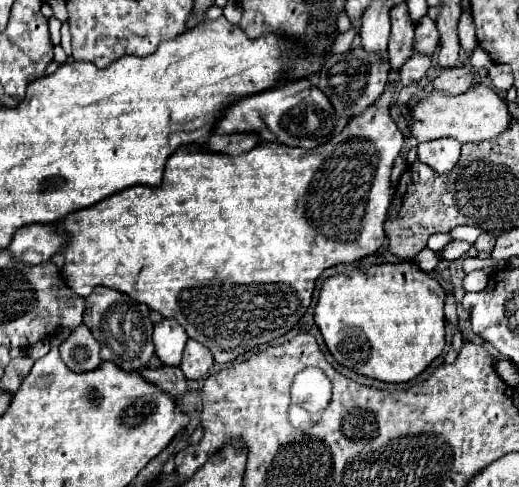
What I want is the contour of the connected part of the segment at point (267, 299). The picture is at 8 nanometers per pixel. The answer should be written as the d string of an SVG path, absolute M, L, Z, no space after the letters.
M393 83L379 97L377 103L373 103L371 107L367 107L367 111L363 111L361 115L351 119L349 125L345 127L345 131L341 135L337 135L335 139L331 139L329 145L313 147L309 151L299 149L299 147L295 149L295 147L287 147L287 145L273 145L273 143L259 143L249 153L237 155L237 157L209 153L207 149L179 149L167 161L165 179L163 179L161 187L135 185L135 187L123 189L123 191L95 203L93 207L81 209L77 213L69 213L63 221L59 221L59 225L69 235L69 245L61 251L65 257L65 267L63 267L65 283L81 297L89 297L97 285L111 287L115 291L127 293L129 297L133 297L139 303L145 303L149 309L159 311L163 317L177 319L179 325L185 329L185 333L191 339L203 343L211 351L215 363L229 363L237 355L285 335L307 313L307 309L311 305L315 281L319 279L319 275L325 269L339 265L339 263L355 263L367 255L377 253L385 243L383 223L387 219L387 209L389 209L389 203L393 197L389 177L391 177L393 161L403 147L403 135L389 115L391 95L393 95Z

